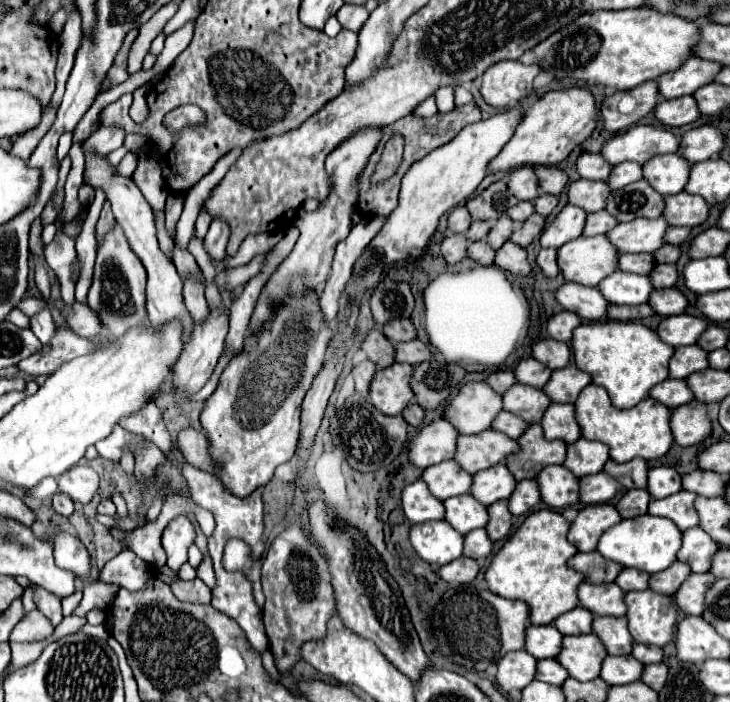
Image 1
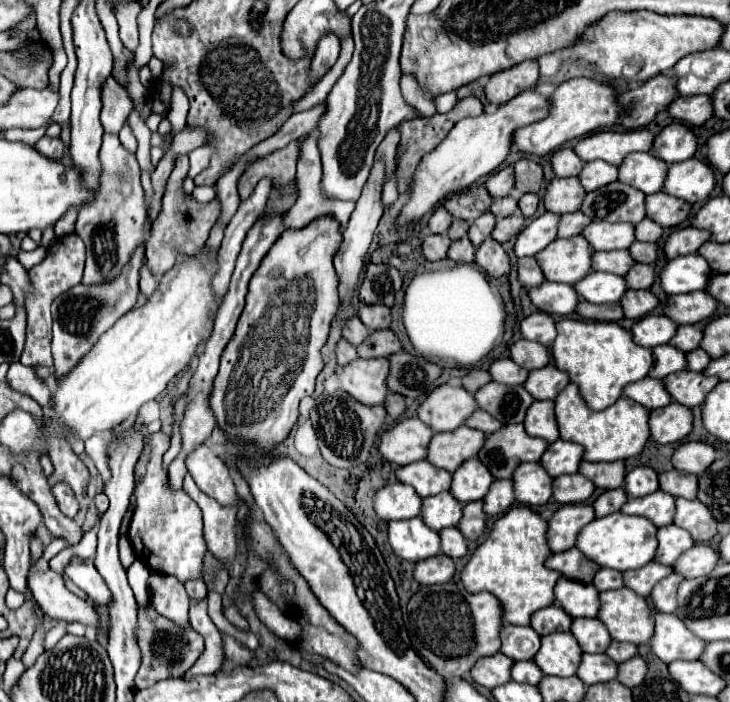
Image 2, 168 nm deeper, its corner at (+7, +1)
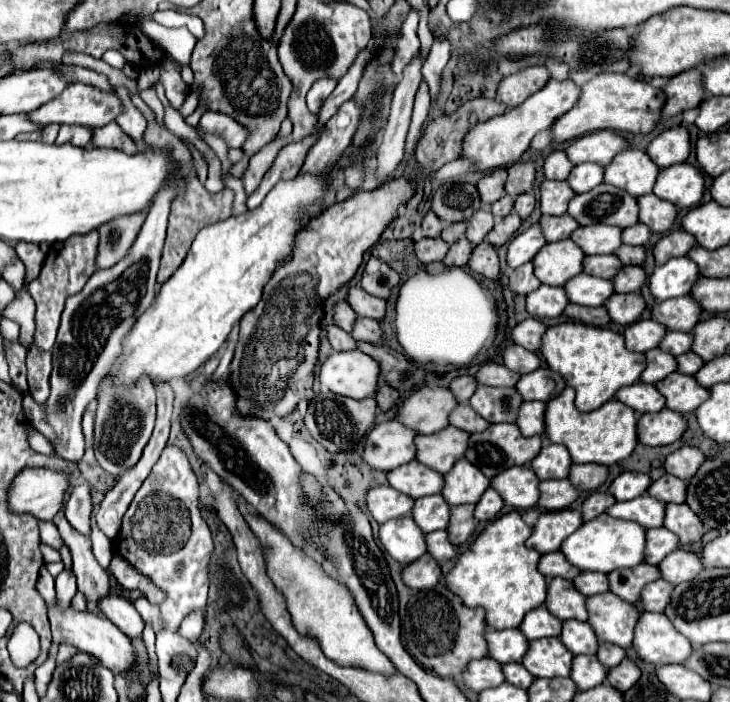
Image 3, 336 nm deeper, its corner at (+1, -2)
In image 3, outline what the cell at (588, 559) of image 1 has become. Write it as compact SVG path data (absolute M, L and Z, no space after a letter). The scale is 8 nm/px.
M559 551L541 555L537 569L539 569L545 577L565 577L565 579L575 579L575 577L579 575L579 569L575 569L573 565L567 565L563 553L559 553Z

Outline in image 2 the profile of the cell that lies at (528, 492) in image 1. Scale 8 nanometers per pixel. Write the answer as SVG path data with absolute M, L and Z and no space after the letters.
M495 480L489 494L483 498L489 516L505 514L515 504L515 488L511 480Z

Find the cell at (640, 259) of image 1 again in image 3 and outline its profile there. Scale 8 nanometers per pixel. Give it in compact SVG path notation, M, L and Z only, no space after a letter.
M595 255L583 259L583 273L595 275L601 279L611 279L623 267L623 263L615 255Z

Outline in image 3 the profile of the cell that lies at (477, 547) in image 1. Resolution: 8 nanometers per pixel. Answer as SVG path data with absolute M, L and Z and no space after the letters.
M433 531L425 535L425 543L427 543L427 553L431 557L435 557L435 561L443 561L443 559L453 559L455 557L455 547L447 541L447 533L445 531Z

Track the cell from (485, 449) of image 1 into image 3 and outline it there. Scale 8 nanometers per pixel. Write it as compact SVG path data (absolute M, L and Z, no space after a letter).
M451 425L447 429L441 429L439 433L417 435L415 437L415 447L417 447L415 459L443 475L451 469L451 465L455 465L455 461L463 457L467 449L467 437L469 437L467 431L455 429Z

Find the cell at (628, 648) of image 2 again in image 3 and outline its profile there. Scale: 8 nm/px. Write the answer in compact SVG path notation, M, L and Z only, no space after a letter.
M601 643L601 647L597 649L597 655L595 655L607 669L613 667L613 665L619 665L621 659L625 659L625 651L617 645L611 645L611 643Z

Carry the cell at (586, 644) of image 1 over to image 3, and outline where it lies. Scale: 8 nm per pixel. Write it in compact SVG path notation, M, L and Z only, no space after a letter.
M557 637L529 641L529 649L521 659L521 665L533 677L569 677L571 671L571 653L563 649L563 643Z

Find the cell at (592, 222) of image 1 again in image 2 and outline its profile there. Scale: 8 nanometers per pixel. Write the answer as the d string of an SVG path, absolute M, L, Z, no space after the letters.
M573 212L573 214L563 214L561 216L561 226L559 226L559 238L571 238L583 232L585 226L591 224L591 218L587 218L583 212Z

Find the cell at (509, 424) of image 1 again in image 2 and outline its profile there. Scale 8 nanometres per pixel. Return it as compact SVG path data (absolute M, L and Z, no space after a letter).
M477 410L477 412L473 412L471 416L469 416L469 422L465 422L469 428L477 428L477 430L481 430L481 432L485 432L485 434L493 434L493 432L497 432L497 430L501 430L503 428L503 424L499 422L499 420L495 420L491 414L487 414L485 410Z

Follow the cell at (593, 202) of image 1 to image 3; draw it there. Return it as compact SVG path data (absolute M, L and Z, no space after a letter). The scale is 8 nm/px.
M543 181L539 191L539 207L543 215L563 215L567 211L567 201L575 195L565 181Z

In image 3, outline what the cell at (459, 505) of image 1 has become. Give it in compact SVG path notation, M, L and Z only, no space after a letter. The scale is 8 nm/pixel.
M429 495L429 497L419 497L413 503L411 517L417 523L417 527L423 533L431 533L437 529L445 529L449 521L449 505L443 501L439 495Z

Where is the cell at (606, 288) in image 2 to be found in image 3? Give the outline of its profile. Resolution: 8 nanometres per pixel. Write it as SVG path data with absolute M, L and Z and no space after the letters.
M585 273L575 275L563 285L569 303L575 305L587 305L587 307L599 307L607 301L607 297L613 295L613 285L607 279L591 277Z

